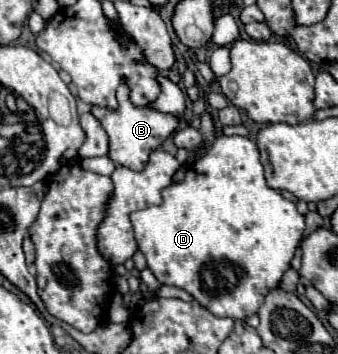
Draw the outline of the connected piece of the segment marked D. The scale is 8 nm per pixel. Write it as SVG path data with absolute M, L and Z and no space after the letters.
M244 136L216 138L212 148L188 168L182 182L164 188L164 202L160 206L136 210L130 214L130 220L138 248L160 284L178 286L212 314L232 320L254 316L262 298L278 288L306 228L304 216L296 210L296 204L282 198L280 192L266 184L260 150L254 140Z

